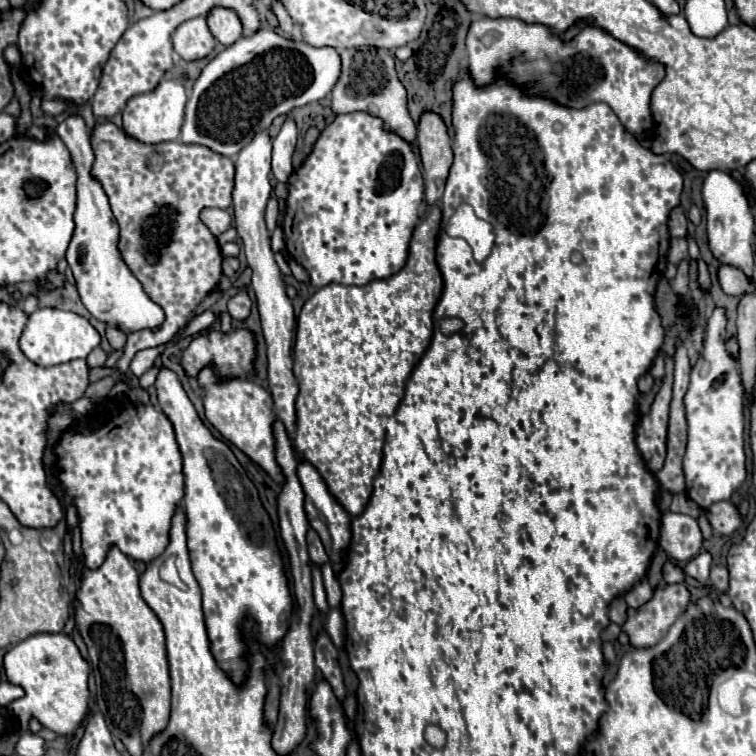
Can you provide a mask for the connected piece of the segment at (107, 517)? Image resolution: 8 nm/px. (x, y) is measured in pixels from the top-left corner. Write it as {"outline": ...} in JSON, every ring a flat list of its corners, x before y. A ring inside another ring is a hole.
{"outline":[[117,399,109,405,107,427,99,427,93,433,67,431,59,445,57,457,61,467,61,483,67,493,75,499,79,519,81,519,81,545,85,555,85,565,95,569,103,563,105,553,111,545,117,545,127,557,135,561,151,561,169,543,171,517,177,503,183,499,183,473,181,473,181,453,175,441,171,421,151,405,131,405,125,399]]}

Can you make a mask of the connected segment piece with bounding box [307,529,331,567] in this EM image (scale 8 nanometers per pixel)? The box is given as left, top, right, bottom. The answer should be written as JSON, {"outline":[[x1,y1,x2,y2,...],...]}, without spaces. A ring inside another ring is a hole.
{"outline":[[309,529,307,545,309,545,309,557,311,557,311,563,313,563,313,565,321,567,323,563,327,563,327,561,331,559,331,557,327,555,327,551,325,551,325,545,323,545,321,537,319,537,313,529]]}

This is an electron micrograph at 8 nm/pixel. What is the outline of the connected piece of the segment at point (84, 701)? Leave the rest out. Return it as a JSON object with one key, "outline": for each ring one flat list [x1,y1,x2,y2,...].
{"outline":[[37,633,29,639,13,645,5,655,5,673,7,679,25,689,25,697,9,703,7,711,17,717,17,721,27,729,31,717,37,717,39,723,57,735,73,733,83,717,87,715,89,705,89,665,81,657,75,641,63,633]]}

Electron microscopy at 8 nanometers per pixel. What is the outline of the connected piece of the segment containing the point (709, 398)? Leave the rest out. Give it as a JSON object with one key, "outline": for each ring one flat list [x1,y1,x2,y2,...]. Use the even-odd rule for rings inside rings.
{"outline":[[715,307,713,315,707,321,707,335,701,359,691,371,691,383,685,395,689,425,687,453,683,457,685,491,701,509,709,509,717,501,727,501,747,477,743,451,743,385,737,371,737,361,731,359,725,351,725,325,725,309]]}

